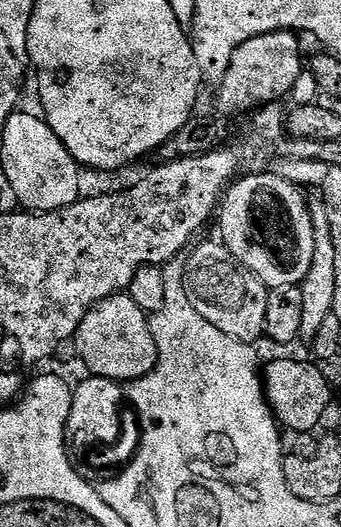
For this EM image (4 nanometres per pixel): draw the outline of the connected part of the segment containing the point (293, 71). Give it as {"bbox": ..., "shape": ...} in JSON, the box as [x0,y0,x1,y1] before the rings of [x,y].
{"bbox":[215,30,306,120],"shape":[[[290,30],[256,34],[254,40],[246,40],[246,44],[242,44],[242,48],[238,48],[238,52],[234,52],[234,56],[230,56],[230,68],[226,68],[226,76],[222,76],[222,80],[215,87],[216,106],[225,114],[221,114],[225,119],[233,120],[232,118],[238,117],[239,114],[251,115],[261,106],[283,103],[291,95],[294,80],[298,80],[300,73],[306,69],[306,58],[300,55],[299,40],[301,41]]]}

